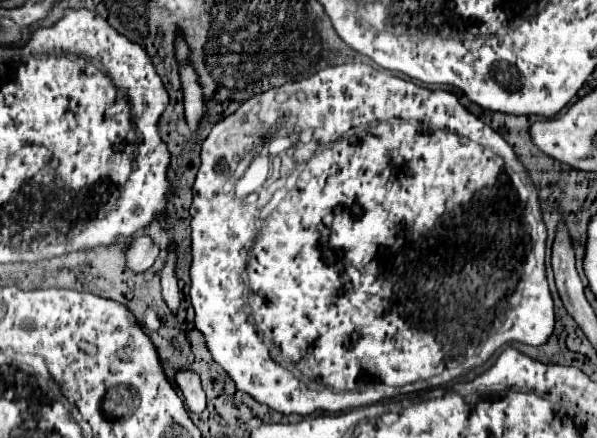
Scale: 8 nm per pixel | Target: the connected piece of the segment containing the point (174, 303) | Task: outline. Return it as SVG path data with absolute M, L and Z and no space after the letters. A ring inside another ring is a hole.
M171 249L167 255L167 263L165 263L165 269L161 273L161 287L163 287L163 301L167 303L169 311L175 315L179 305L181 305L181 295L179 295L178 281L175 279L175 251Z

